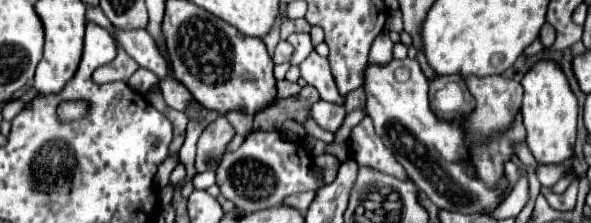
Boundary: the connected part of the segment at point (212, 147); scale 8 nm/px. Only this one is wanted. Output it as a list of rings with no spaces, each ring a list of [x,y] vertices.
[[[219,117],[201,133],[197,141],[197,159],[195,159],[195,167],[199,173],[217,169],[233,135],[235,135],[235,129],[225,117]]]

